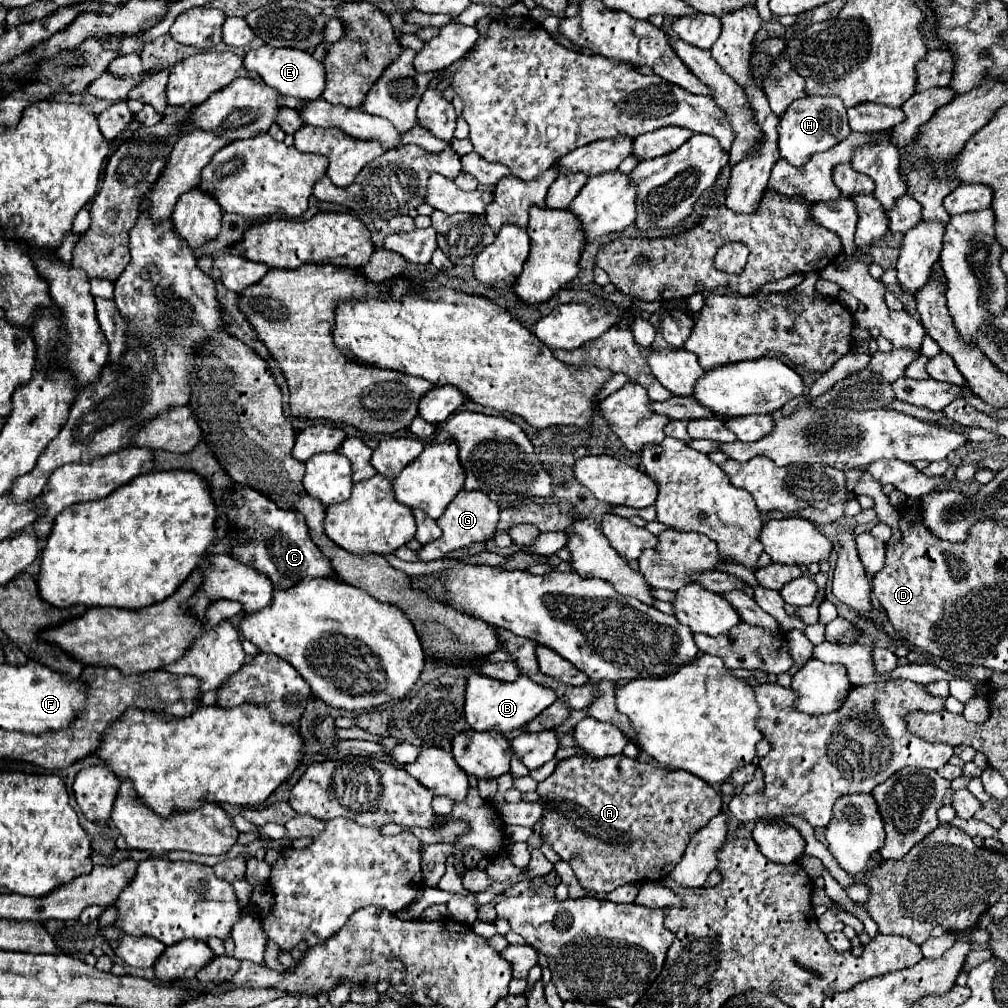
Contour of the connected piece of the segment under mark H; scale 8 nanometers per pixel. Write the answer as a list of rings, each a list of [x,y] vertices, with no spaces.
[[[805,96],[801,100],[795,100],[783,114],[777,126],[779,138],[779,152],[781,158],[785,158],[791,166],[801,166],[809,162],[809,158],[817,152],[825,152],[845,140],[845,136],[851,134],[849,122],[847,122],[847,110],[839,98],[833,96]]]

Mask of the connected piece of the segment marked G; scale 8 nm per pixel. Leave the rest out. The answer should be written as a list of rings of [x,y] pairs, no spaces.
[[[459,492],[453,502],[447,506],[447,510],[443,512],[443,516],[437,520],[439,528],[443,530],[441,538],[421,546],[417,550],[419,560],[423,562],[431,562],[431,560],[439,560],[439,558],[447,558],[451,552],[455,550],[463,550],[469,548],[477,542],[487,542],[489,538],[493,538],[495,534],[495,526],[497,526],[497,518],[499,518],[499,506],[489,500],[489,496],[485,496],[483,492]]]

